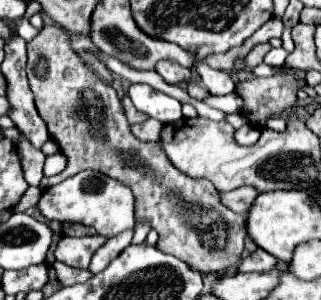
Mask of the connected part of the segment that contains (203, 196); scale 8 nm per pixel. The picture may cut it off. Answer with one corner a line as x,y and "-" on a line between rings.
55,24
45,26
39,32
39,36
35,36
31,42
27,42
27,52
29,52
27,76
31,82
31,90
35,94
35,106
39,110
39,116
45,120
51,138
59,144
61,152
69,158
67,168
61,174
42,179
40,189
48,190
51,186
75,176
81,170
103,172
133,190
137,220
147,218
151,222
153,230
157,230
157,234
159,234
157,248
159,250
181,258
187,266
191,266
199,272
219,272
225,268
235,268
239,264
243,244
247,238
245,216
235,214
233,210
225,208
221,204
221,194
213,188
213,184
209,180
189,178
187,174
179,172
167,160
159,142
141,142
131,134
129,122
123,114
123,106
121,106
117,92
103,80
99,80
97,74
83,64
81,56
75,50
71,50
69,34
63,28
59,28

